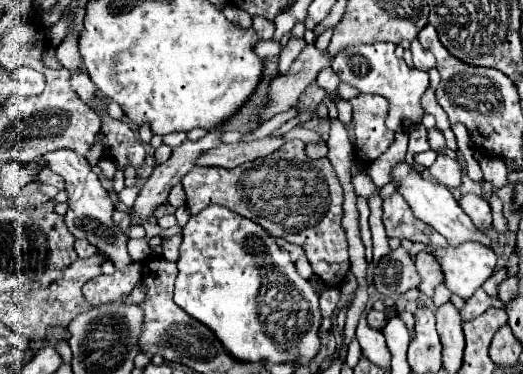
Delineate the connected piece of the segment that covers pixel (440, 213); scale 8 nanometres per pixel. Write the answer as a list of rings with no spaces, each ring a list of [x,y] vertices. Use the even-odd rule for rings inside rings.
[[[401,163],[401,165],[395,167],[393,179],[399,181],[399,189],[397,191],[403,193],[405,201],[411,205],[415,217],[419,217],[421,221],[425,221],[427,225],[431,225],[435,231],[439,231],[449,241],[451,247],[457,247],[457,245],[467,243],[467,241],[477,241],[477,243],[481,243],[485,247],[491,247],[491,239],[471,223],[471,219],[463,213],[463,209],[457,205],[453,193],[447,187],[443,187],[443,185],[439,185],[435,181],[423,179],[407,163]]]

